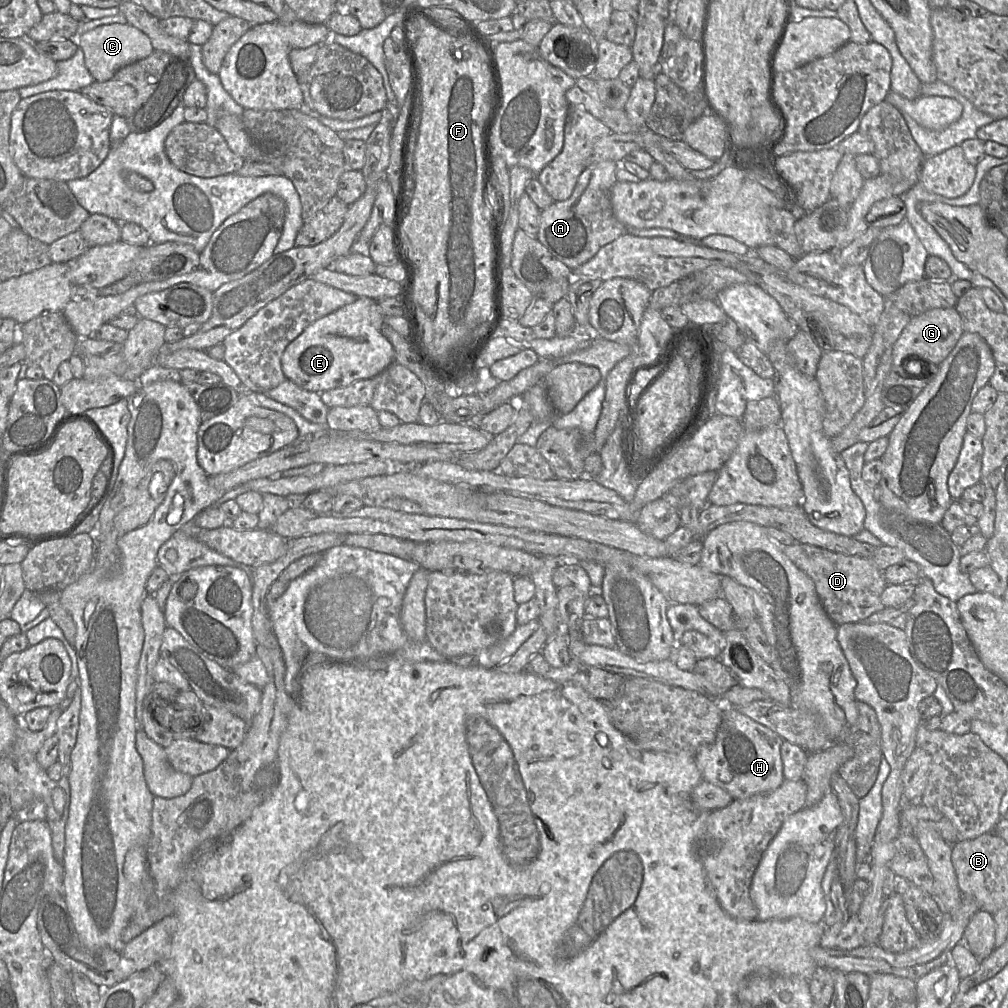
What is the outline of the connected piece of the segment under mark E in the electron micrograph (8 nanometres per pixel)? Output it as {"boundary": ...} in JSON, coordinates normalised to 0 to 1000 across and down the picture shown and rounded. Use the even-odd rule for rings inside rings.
{"boundary":[[[360,294],[313,317],[283,345],[279,365],[284,376],[318,390],[374,373],[392,359],[391,345],[378,329],[381,315],[375,300]]]}

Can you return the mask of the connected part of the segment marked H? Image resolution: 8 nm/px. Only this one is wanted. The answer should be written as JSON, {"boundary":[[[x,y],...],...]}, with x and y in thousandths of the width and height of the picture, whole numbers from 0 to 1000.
{"boundary":[[[715,697],[716,716],[709,735],[695,740],[689,747],[696,775],[721,785],[727,794],[740,793],[770,784],[778,775],[775,731],[762,721],[734,707],[729,700]]]}

